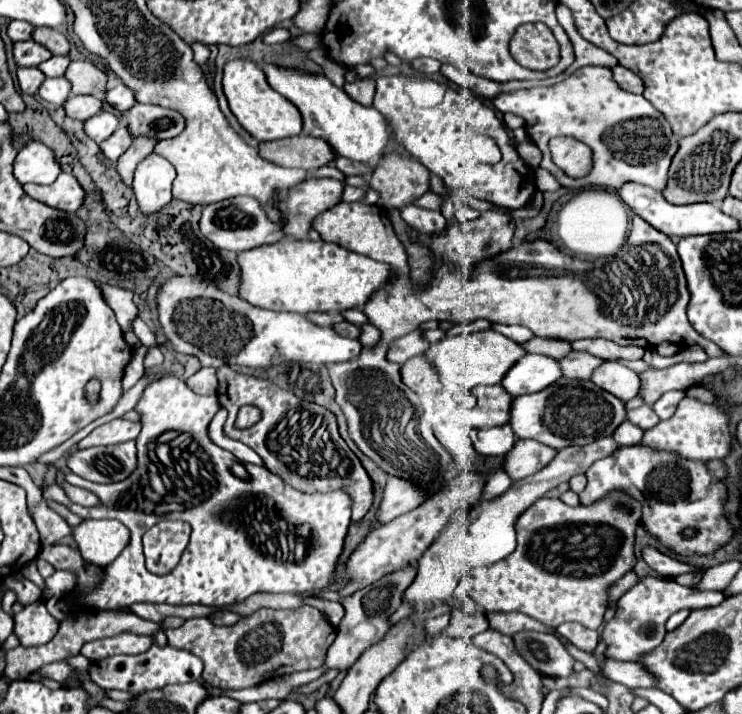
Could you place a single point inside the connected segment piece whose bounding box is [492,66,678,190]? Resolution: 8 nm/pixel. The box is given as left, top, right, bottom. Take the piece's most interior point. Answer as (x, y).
(632, 142)

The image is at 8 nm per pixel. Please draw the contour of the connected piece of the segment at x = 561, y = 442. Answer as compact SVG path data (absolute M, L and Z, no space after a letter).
M560 378L552 388L544 392L526 394L514 398L510 426L518 438L532 438L542 444L550 444L556 450L566 446L590 444L598 438L612 436L614 430L626 420L626 406L620 398L598 388L590 380Z

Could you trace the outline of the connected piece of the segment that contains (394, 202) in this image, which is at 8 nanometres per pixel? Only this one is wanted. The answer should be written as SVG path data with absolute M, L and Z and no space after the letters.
M392 150L378 160L370 186L380 192L380 206L400 208L428 190L428 178L430 172L418 160Z

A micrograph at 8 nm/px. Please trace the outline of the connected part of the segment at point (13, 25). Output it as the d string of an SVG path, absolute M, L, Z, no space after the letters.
M12 20L12 22L10 22L10 26L8 26L8 36L10 36L14 42L30 40L30 38L32 38L32 32L34 32L34 26L32 26L30 22Z

